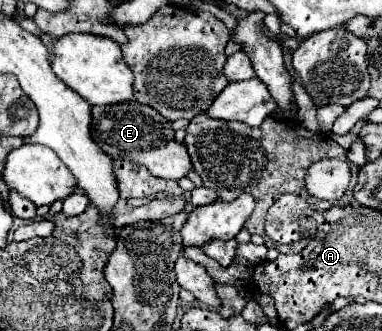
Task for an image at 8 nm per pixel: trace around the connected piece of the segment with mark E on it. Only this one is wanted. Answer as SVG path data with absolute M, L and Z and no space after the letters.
M136 100L106 108L94 106L90 132L104 154L112 158L126 158L134 164L142 164L150 170L150 174L158 178L180 180L188 174L188 170L192 170L186 146L174 142L174 130L170 126L170 120L162 118L154 108L142 106Z

